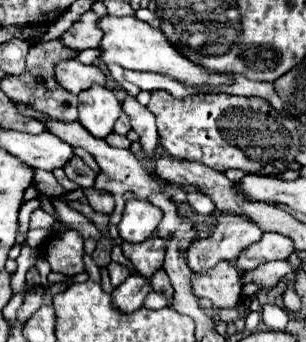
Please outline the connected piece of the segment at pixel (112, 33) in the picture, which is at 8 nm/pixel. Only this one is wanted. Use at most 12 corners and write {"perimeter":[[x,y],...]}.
{"perimeter":[[104,16],[102,62],[184,86],[230,86],[192,64],[160,28]]}

